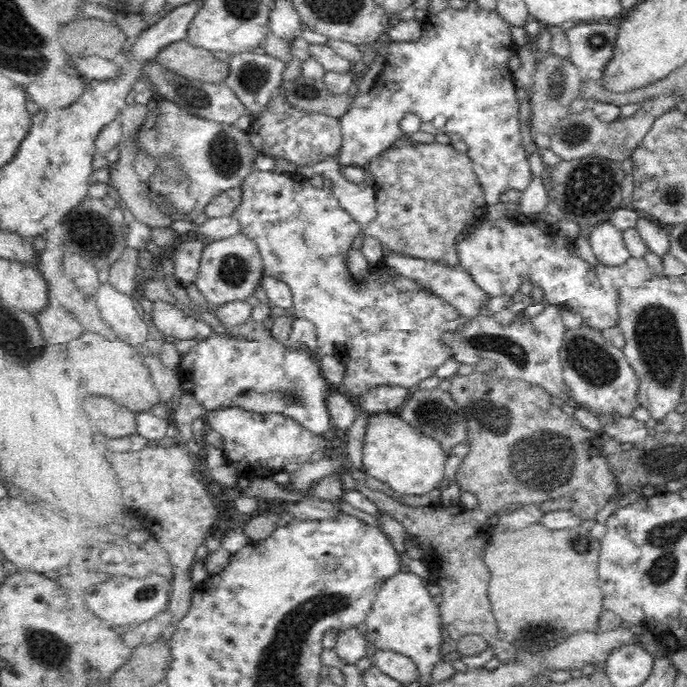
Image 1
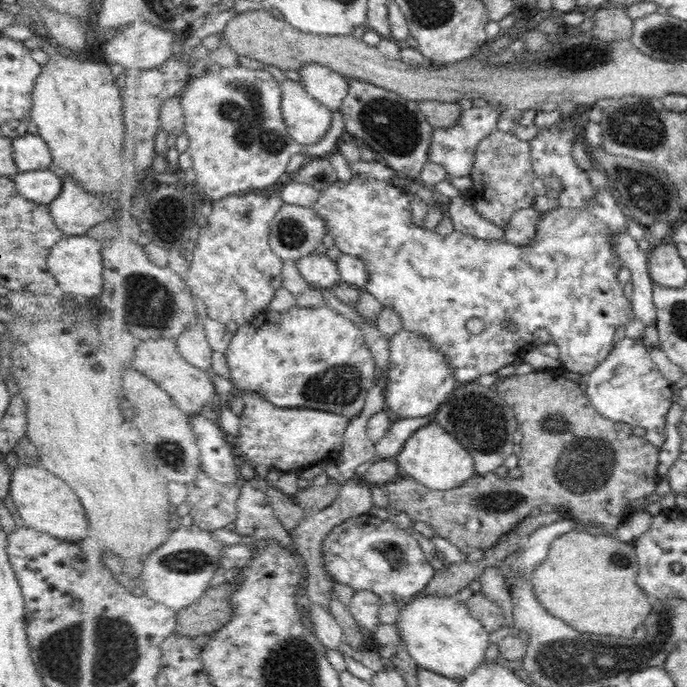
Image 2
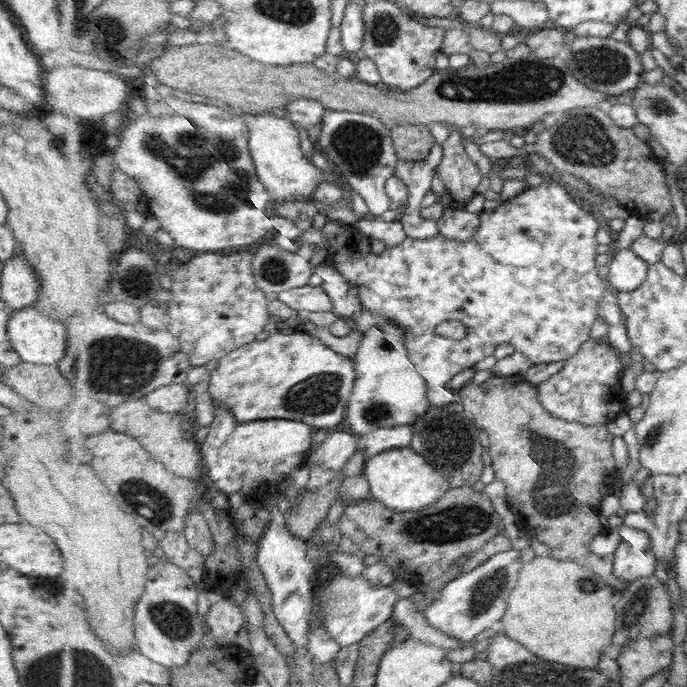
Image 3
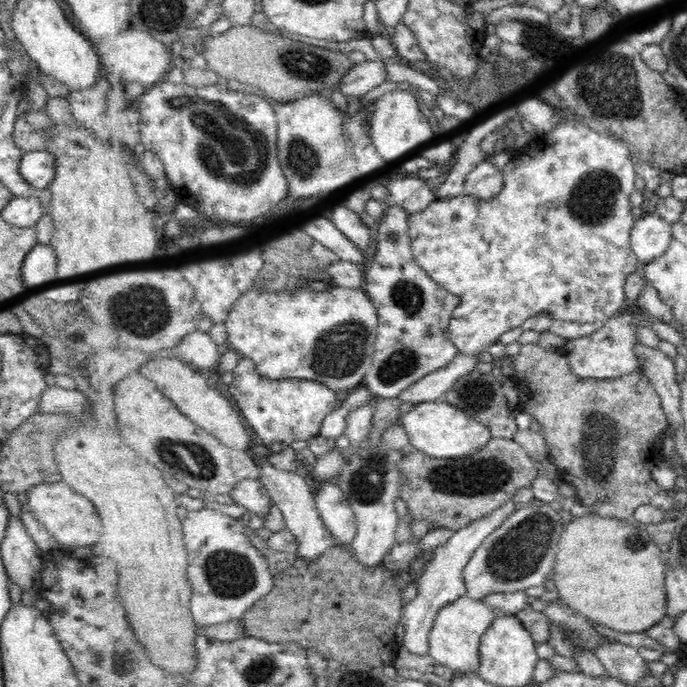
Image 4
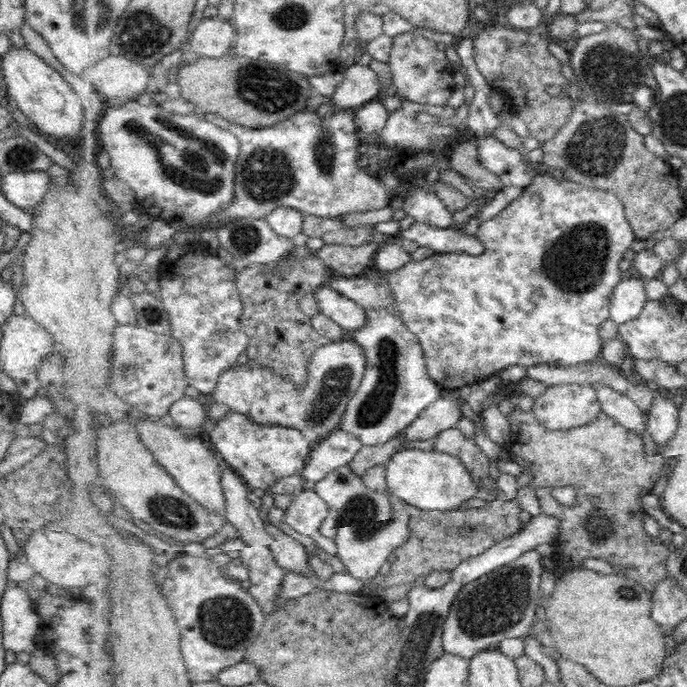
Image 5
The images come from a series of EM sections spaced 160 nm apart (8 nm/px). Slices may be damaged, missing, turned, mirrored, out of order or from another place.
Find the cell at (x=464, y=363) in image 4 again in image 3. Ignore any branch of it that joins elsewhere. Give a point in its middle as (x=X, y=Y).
(x=401, y=437)

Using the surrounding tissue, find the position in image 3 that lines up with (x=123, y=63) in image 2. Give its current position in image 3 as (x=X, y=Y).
(x=57, y=107)

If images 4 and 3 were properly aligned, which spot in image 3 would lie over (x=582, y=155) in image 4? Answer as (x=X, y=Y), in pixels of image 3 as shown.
(x=554, y=201)

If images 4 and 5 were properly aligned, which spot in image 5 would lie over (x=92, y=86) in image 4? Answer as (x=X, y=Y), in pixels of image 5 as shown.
(x=64, y=110)

